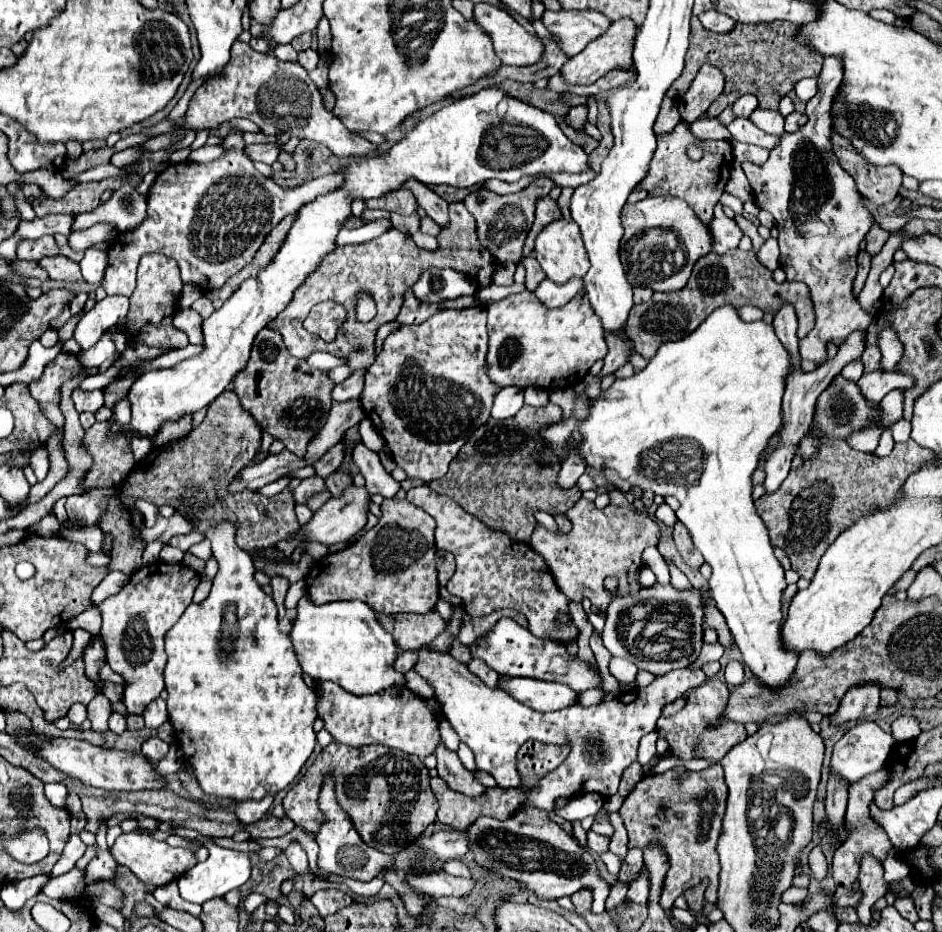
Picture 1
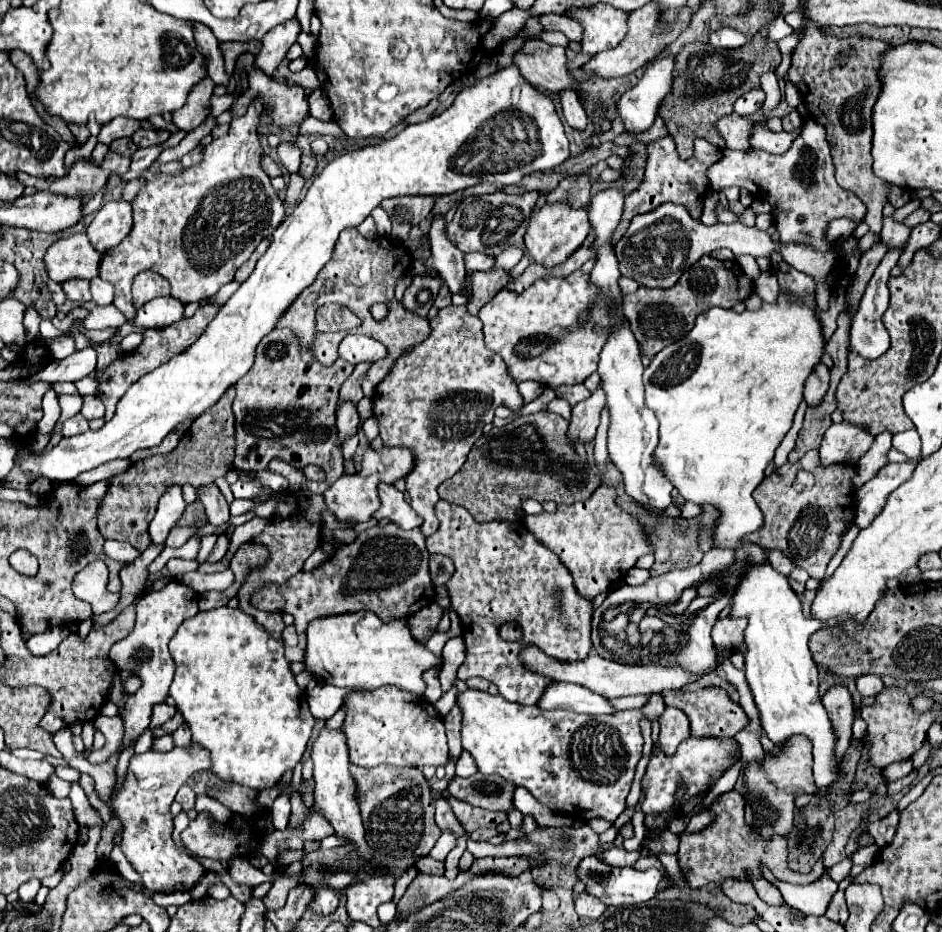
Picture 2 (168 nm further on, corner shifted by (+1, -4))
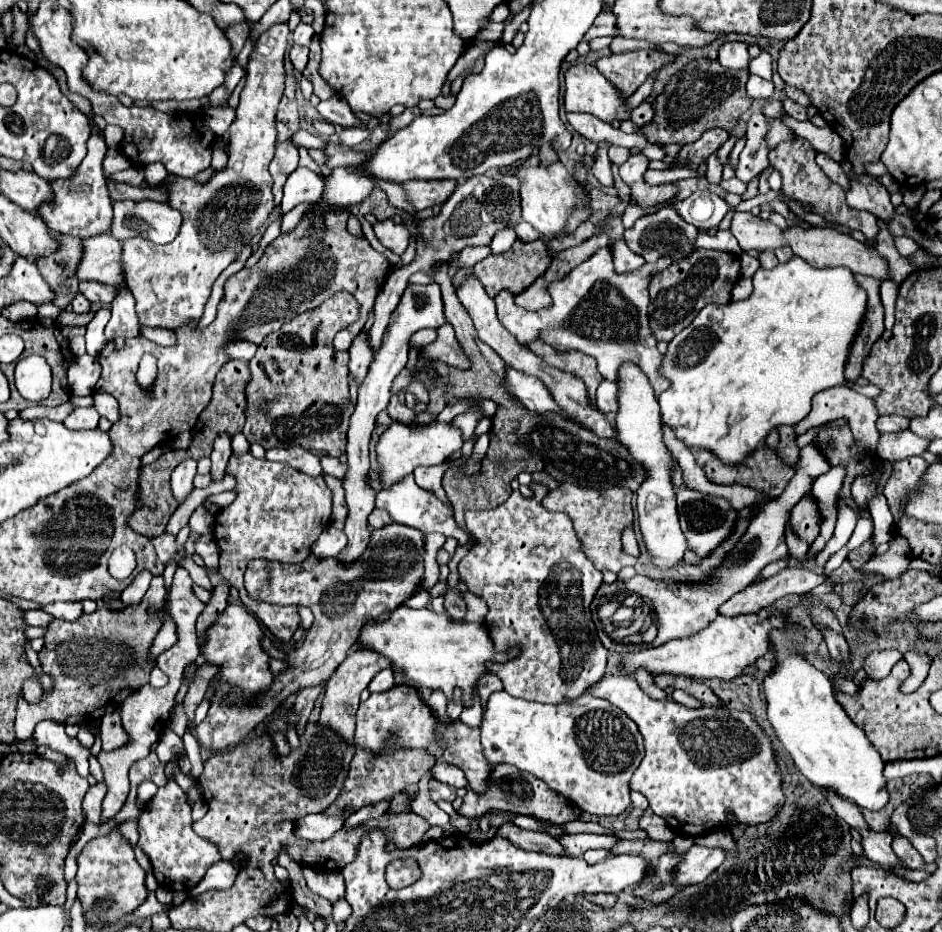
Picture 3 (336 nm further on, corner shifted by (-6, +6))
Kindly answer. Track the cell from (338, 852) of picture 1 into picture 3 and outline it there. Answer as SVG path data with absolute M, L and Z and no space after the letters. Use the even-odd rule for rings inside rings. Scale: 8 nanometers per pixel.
M355 651L349 653L345 657L345 661L337 667L337 671L333 673L333 677L327 681L327 689L325 689L325 697L323 697L323 709L321 709L321 725L333 729L333 733L337 733L347 745L353 745L353 733L355 733L355 713L359 707L359 693L363 689L367 689L369 681L381 671L391 667L389 661L385 657L381 657L375 651Z

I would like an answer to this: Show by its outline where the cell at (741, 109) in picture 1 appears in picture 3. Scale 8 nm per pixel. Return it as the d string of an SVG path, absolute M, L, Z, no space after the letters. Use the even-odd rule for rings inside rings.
M751 75L749 81L747 81L747 95L751 99L761 99L761 101L767 101L771 99L775 87L773 87L773 81L765 81L757 75Z

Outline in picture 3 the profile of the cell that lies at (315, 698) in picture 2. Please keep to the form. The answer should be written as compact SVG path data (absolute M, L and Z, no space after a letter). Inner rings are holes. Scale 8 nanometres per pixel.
M383 669L383 671L379 671L375 677L373 677L373 681L369 683L369 691L371 693L381 693L381 691L387 691L387 689L391 689L395 685L395 677L393 677L393 673L391 673L391 669Z

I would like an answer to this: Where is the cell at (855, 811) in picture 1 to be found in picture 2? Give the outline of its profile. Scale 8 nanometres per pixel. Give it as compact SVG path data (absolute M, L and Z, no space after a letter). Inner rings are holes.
M908 759L908 761L902 761L902 763L888 765L888 767L882 771L882 775L886 775L886 777L888 777L888 781L896 781L896 779L900 779L900 777L908 775L910 771L912 771L912 761Z

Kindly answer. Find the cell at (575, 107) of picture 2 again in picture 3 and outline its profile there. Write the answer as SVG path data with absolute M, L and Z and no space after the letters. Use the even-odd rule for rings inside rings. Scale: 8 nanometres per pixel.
M567 113L567 119L569 119L569 123L573 125L573 129L577 133L581 133L583 137L587 137L593 143L609 141L613 145L621 145L621 147L627 147L627 149L637 147L649 159L663 159L663 155L665 155L663 147L647 143L647 139L637 135L637 133L627 135L627 133L615 129L611 123L601 121L595 115L589 115L589 113Z

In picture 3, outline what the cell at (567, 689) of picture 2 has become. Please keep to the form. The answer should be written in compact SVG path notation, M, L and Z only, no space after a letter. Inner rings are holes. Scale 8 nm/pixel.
M605 673L597 685L591 685L585 695L601 697L627 713L637 725L645 739L645 759L637 767L631 779L631 789L639 791L647 797L649 807L663 817L675 833L685 835L701 835L709 829L725 825L725 811L731 811L741 825L759 825L771 821L785 797L781 791L781 775L773 759L771 741L755 723L751 713L735 711L735 709L715 709L715 707L699 707L689 709L671 699L649 699L633 677L625 675L609 675Z

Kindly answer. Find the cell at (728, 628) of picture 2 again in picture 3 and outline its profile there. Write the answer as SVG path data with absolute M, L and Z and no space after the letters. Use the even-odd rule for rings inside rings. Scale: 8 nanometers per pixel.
M787 567L773 579L753 583L745 591L733 595L729 601L725 601L719 609L725 617L739 617L757 613L765 607L771 607L777 599L793 593L793 595L805 595L813 591L817 585L821 585L823 573L813 571L809 567Z

